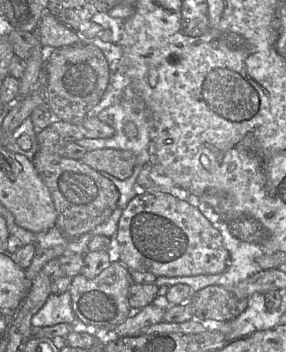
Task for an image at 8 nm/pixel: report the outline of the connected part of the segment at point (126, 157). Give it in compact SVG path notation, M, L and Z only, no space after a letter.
M97 149L87 151L80 159L89 167L106 172L119 180L128 179L136 164L136 156L129 150Z

